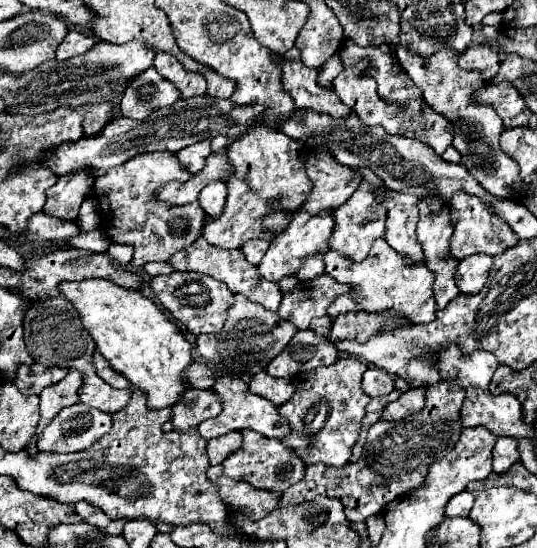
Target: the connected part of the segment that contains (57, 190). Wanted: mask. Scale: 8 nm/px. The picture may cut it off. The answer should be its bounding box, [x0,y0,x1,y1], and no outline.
[43,168,95,220]

